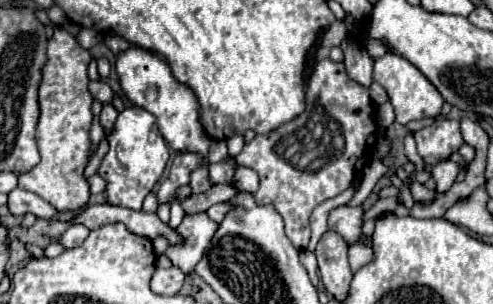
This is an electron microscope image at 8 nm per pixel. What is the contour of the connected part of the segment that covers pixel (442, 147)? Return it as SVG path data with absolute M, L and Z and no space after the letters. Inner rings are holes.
M438 118L430 126L418 130L414 134L414 140L418 146L418 154L424 158L424 162L434 166L460 148L462 144L460 122Z

